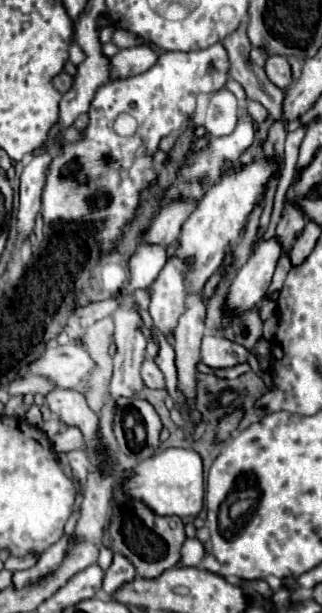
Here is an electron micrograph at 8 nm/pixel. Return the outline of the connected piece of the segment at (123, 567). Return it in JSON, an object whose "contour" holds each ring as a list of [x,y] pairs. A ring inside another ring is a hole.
{"contour":[[[120,553],[114,555],[114,563],[110,565],[110,569],[104,575],[104,583],[102,589],[112,595],[116,593],[122,585],[130,583],[136,577],[136,569],[132,569],[132,563],[126,557],[120,557]]]}

